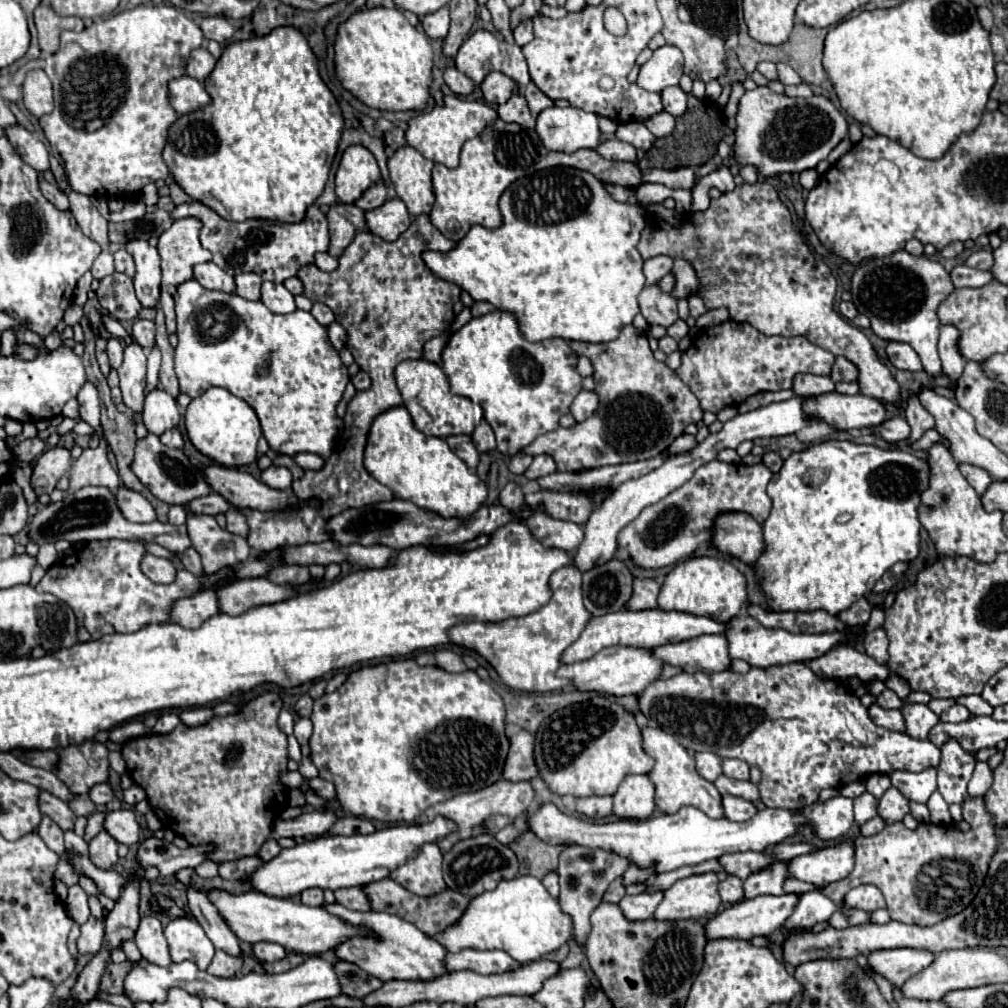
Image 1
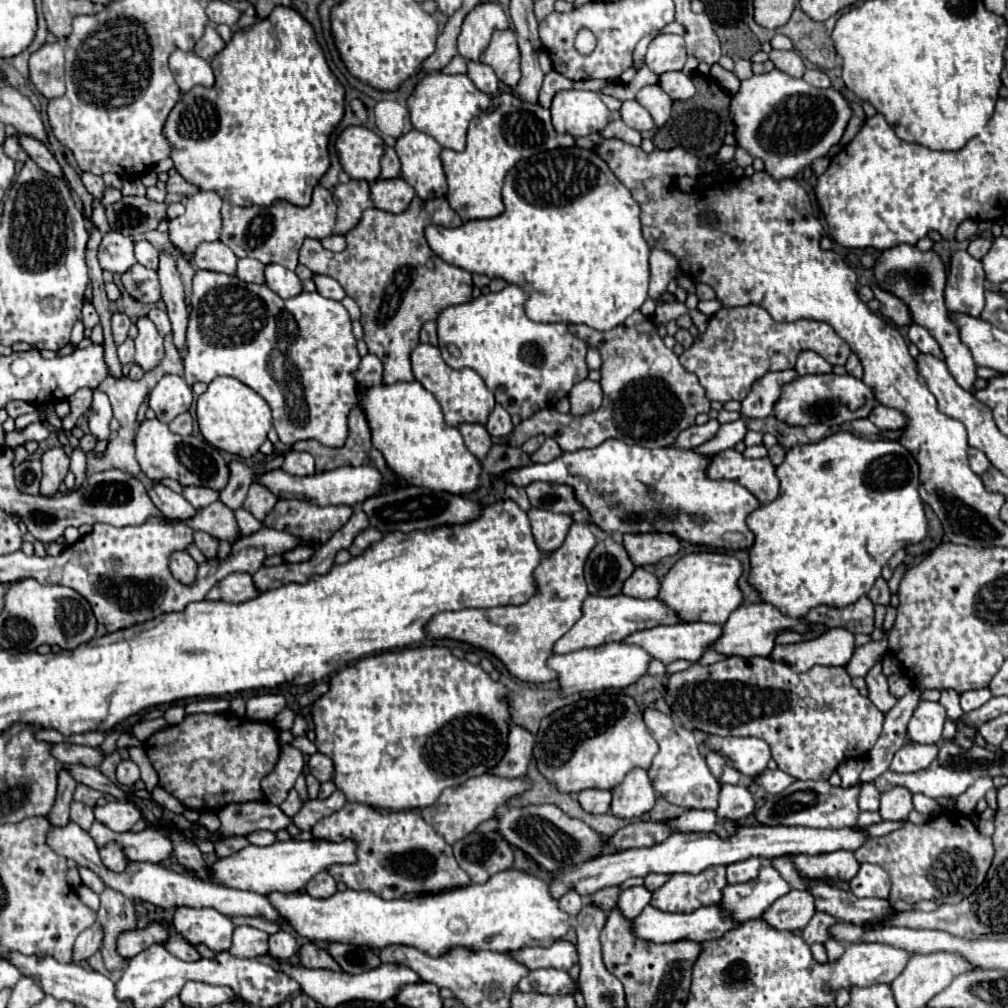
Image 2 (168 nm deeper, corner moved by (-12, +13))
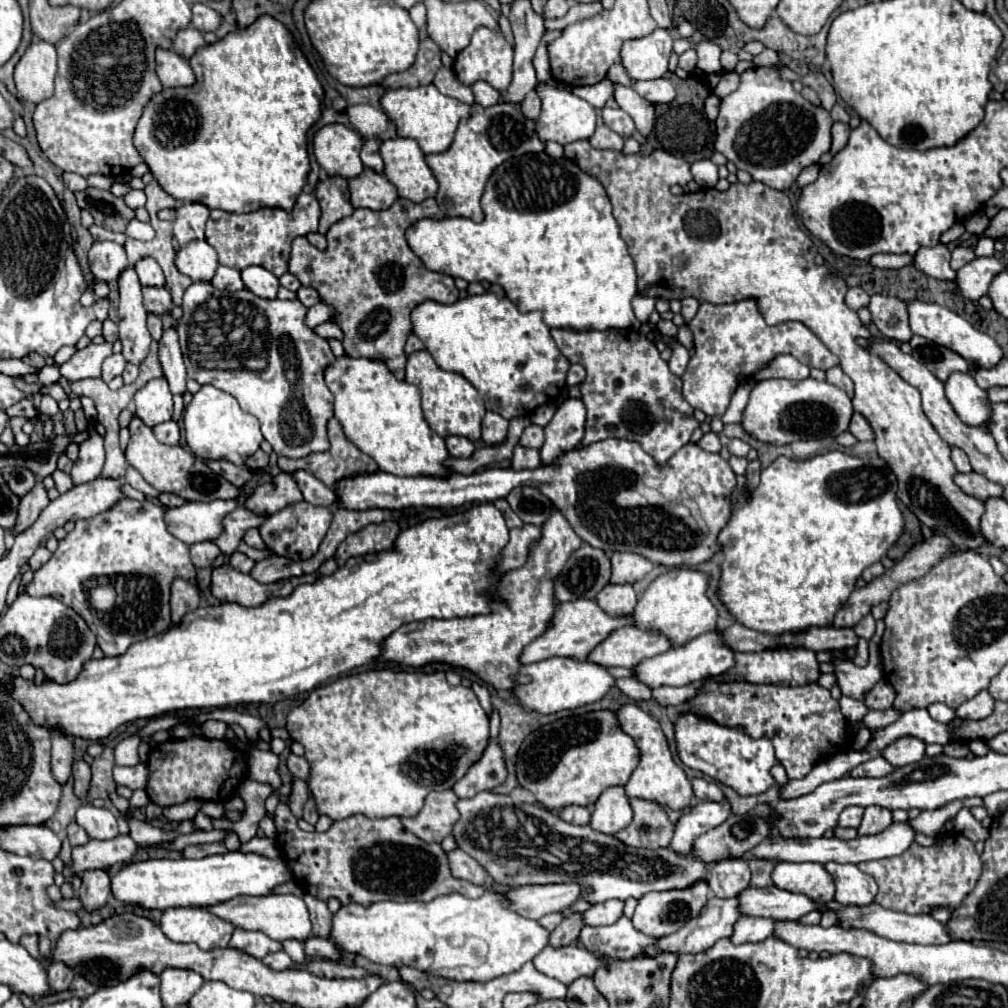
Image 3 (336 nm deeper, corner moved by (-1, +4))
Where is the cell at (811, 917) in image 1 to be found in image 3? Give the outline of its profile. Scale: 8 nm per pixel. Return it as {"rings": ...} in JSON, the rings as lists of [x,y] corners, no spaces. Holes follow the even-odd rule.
{"rings":[[[740,917],[734,923],[734,933],[730,937],[730,941],[734,945],[742,945],[742,943],[756,943],[762,939],[768,939],[774,933],[774,921],[772,919],[758,919],[758,917]]]}

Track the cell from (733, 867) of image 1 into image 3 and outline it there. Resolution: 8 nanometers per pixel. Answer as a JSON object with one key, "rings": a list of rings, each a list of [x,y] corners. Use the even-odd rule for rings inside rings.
{"rings":[[[946,833],[938,837],[934,847],[920,847],[914,843],[914,847],[906,849],[902,855],[858,863],[858,869],[872,875],[878,883],[878,897],[874,903],[902,913],[930,913],[936,907],[956,909],[974,889],[982,873],[982,861],[970,839],[961,833]]]}

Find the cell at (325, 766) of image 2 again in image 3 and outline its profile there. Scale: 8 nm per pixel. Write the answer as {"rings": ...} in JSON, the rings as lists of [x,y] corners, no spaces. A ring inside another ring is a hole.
{"rings":[[[290,753],[290,755],[288,755],[286,765],[288,765],[290,773],[292,773],[292,775],[296,775],[296,777],[300,777],[300,779],[306,779],[306,777],[308,777],[308,773],[310,773],[310,765],[308,765],[308,761],[306,761],[304,757],[294,755],[294,753]]]}

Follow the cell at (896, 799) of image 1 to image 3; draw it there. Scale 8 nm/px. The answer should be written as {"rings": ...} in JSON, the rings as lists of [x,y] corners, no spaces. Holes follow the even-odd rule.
{"rings":[[[866,807],[862,823],[858,827],[858,837],[862,835],[876,835],[884,831],[892,823],[892,813],[884,807]]]}

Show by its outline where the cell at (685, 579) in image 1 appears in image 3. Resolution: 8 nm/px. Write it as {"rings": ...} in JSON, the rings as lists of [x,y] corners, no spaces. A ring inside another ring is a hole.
{"rings":[[[670,569],[668,573],[656,577],[648,589],[640,595],[634,607],[634,625],[642,631],[654,631],[670,639],[672,645],[680,647],[688,641],[716,629],[718,613],[710,599],[706,597],[708,575],[694,569]]]}

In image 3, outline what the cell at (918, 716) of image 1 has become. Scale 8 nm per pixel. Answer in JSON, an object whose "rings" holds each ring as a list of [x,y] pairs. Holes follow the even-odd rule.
{"rings":[[[904,737],[886,747],[884,759],[894,767],[904,767],[910,763],[918,763],[918,759],[924,757],[924,743],[914,737]]]}

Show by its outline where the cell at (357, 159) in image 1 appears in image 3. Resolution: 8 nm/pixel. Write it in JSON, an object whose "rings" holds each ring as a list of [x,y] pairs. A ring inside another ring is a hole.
{"rings":[[[340,123],[324,125],[314,133],[312,143],[314,157],[328,175],[350,179],[362,173],[364,165],[358,155],[362,147],[362,137],[354,129]]]}

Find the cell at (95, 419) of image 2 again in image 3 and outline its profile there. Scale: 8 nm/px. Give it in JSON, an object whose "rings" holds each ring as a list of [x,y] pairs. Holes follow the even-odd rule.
{"rings":[[[94,431],[94,439],[88,439],[80,445],[80,457],[72,467],[72,483],[88,483],[94,481],[102,473],[104,465],[104,439]]]}

